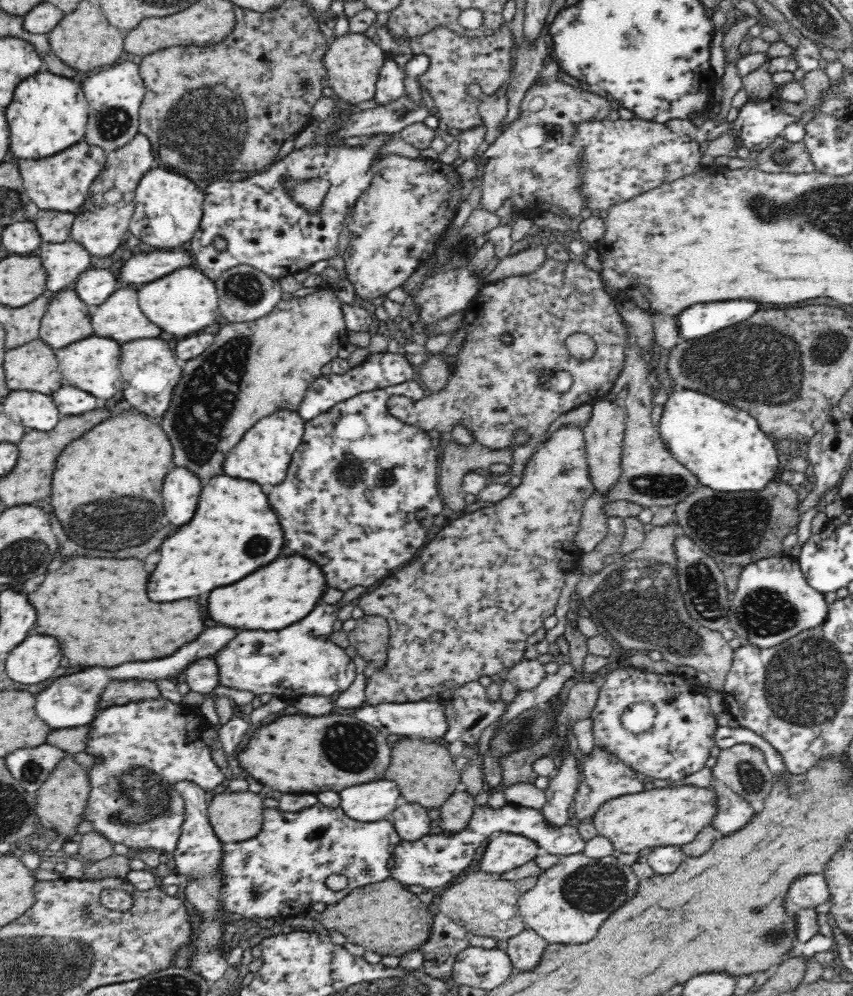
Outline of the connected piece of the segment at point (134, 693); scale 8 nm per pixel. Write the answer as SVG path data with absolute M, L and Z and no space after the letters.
M124 680L124 682L108 684L98 698L98 705L102 710L116 704L128 704L128 702L138 700L156 700L162 696L162 688L158 688L156 681Z

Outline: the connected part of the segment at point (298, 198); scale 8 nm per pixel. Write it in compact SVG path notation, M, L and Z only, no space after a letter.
M306 179L305 181L286 181L286 190L296 204L306 208L308 213L317 213L316 210L322 206L322 200L328 192L328 181L317 179Z

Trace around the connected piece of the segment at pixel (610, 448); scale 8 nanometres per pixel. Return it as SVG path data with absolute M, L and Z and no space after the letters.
M600 399L592 404L592 416L583 429L586 459L596 492L606 496L622 476L622 447L626 430L626 413L614 401Z

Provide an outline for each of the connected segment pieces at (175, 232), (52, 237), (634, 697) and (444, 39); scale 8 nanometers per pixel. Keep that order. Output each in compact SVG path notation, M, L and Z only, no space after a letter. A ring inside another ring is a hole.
M155 166L138 182L134 196L135 210L129 230L140 240L141 250L173 250L187 247L202 218L204 192L201 186L169 169Z
M42 211L37 212L38 216L34 220L36 229L40 233L42 242L56 243L70 238L72 224L76 214L71 212Z
M633 665L616 667L602 680L598 700L590 714L595 746L618 757L631 769L658 780L676 782L704 768L710 749L715 745L718 726L707 692L676 672L656 674ZM640 702L652 704L656 714L651 729L632 734L622 725L622 714L626 708Z
M504 22L490 37L464 37L449 28L436 26L431 32L408 40L413 56L422 54L430 59L428 70L416 81L419 87L430 92L440 115L439 121L446 123L447 128L465 131L484 125L479 112L482 103L468 94L466 88L470 84L478 84L486 96L492 96L510 80L514 70L514 64L511 64L514 42L507 25Z

